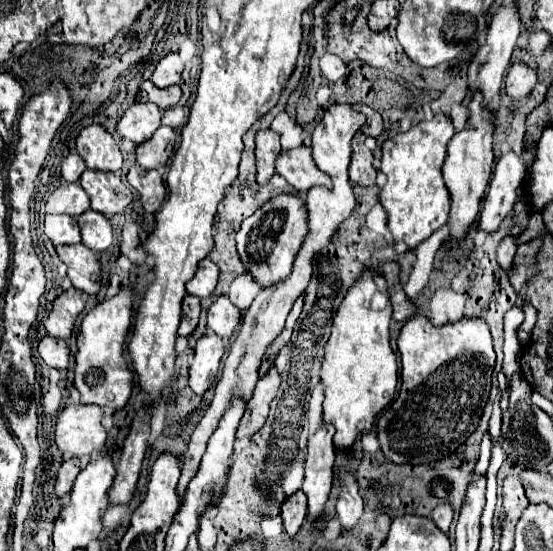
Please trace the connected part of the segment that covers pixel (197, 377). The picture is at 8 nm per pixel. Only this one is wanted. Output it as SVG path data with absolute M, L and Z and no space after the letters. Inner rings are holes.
M207 333L197 341L195 359L189 367L189 375L191 375L189 385L193 393L203 395L215 383L223 353L225 353L225 343L215 333Z

